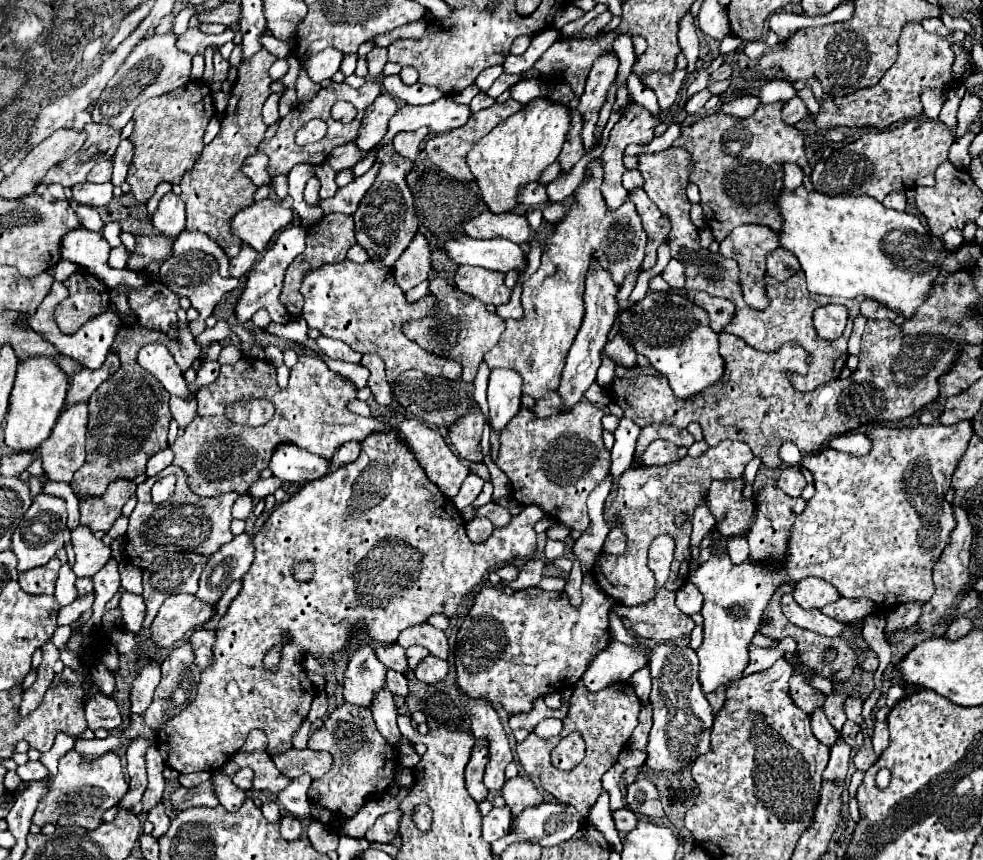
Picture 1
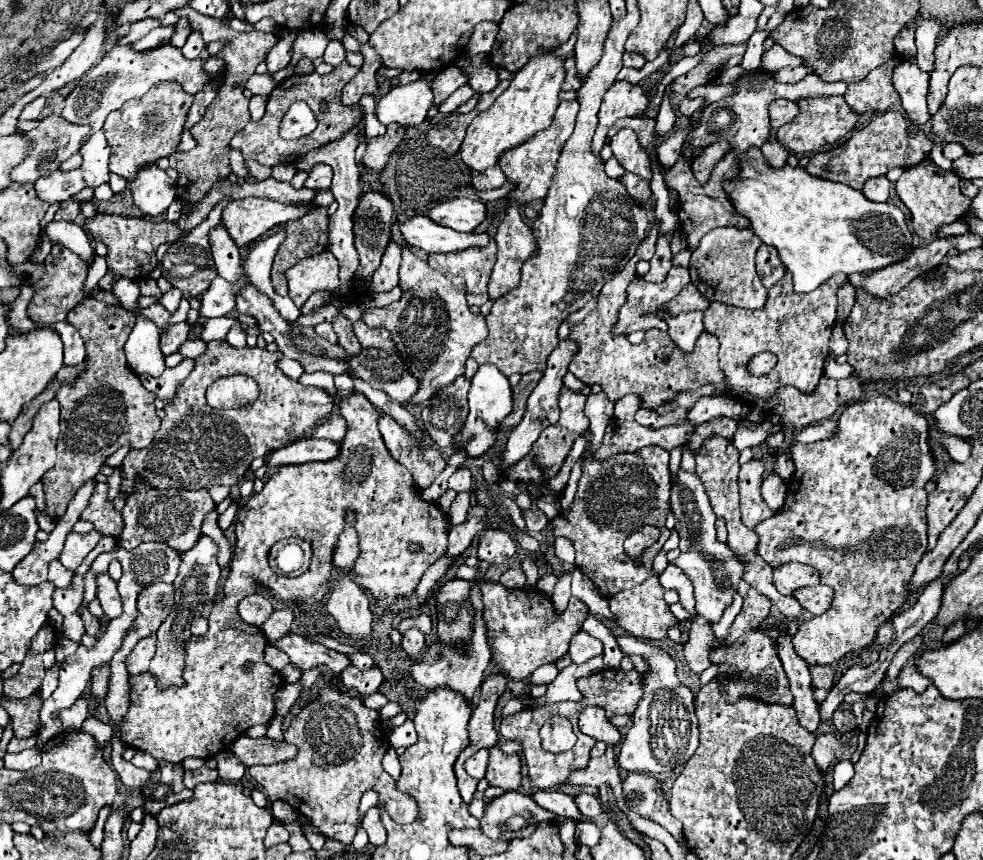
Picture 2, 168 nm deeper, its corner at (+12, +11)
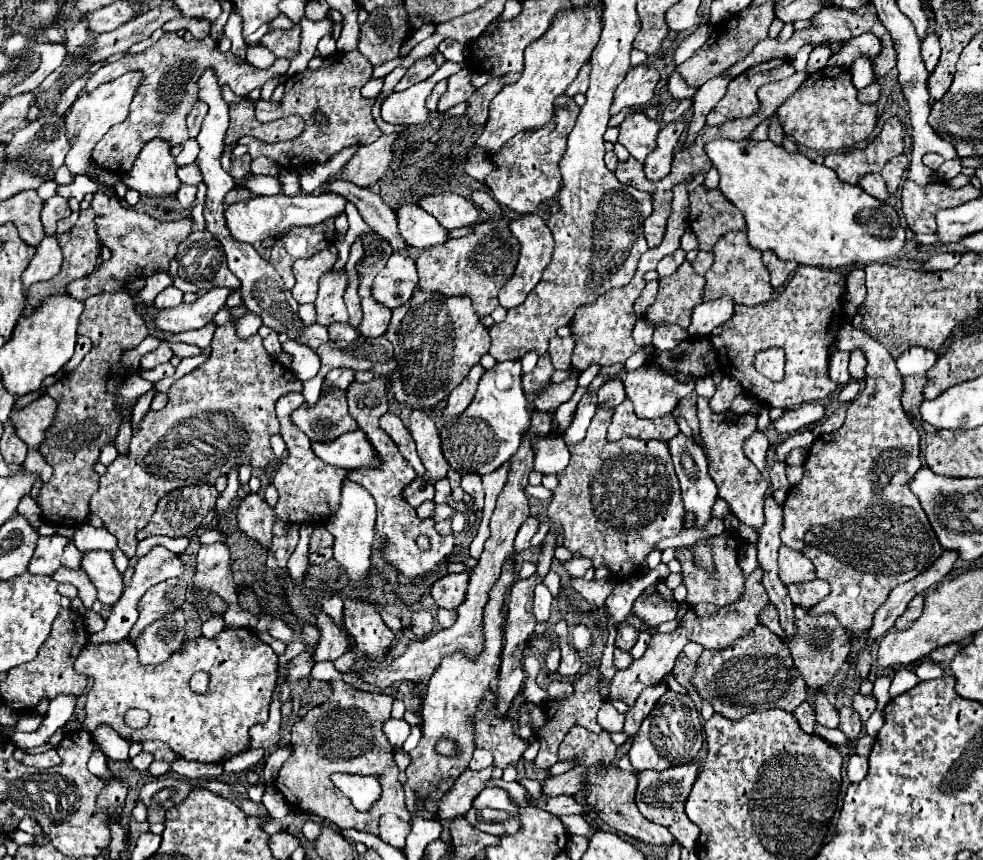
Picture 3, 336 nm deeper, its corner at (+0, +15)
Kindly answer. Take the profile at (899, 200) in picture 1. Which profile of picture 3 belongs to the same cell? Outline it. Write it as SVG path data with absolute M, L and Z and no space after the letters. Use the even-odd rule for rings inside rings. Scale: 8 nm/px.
M867 173L863 177L863 181L859 181L859 185L871 195L871 197L877 197L881 201L889 201L889 191L887 191L887 185L883 181L883 177L879 173Z

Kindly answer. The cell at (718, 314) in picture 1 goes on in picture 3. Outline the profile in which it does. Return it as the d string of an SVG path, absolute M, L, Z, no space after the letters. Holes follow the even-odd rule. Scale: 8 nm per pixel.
M683 263L673 275L659 279L659 293L655 305L647 311L645 319L651 325L677 323L689 327L691 309L703 303L705 278L695 275L691 263Z

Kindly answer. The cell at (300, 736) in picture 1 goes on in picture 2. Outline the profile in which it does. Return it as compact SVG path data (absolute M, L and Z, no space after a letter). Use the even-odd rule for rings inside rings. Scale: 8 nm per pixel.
M275 717L275 719L271 721L269 731L267 731L267 737L269 737L269 739L273 739L273 741L283 741L283 727L281 727L281 723L283 723L283 717Z

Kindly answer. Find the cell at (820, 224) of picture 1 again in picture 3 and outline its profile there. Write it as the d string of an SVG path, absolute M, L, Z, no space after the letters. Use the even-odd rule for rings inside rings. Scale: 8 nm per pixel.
M717 139L705 145L711 163L717 167L721 181L719 189L723 195L743 213L747 221L749 243L755 249L771 249L783 261L797 261L799 265L815 267L855 267L869 263L887 263L903 253L907 243L907 229L897 223L897 209L889 203L873 199L859 185L837 181L837 173L825 165L819 165L803 153L789 153L775 145L771 139L765 141L729 141Z

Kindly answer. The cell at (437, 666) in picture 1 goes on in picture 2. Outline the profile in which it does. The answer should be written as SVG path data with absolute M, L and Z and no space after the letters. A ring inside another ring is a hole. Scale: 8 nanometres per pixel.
M409 629L403 633L403 639L401 639L401 647L407 651L407 655L415 657L417 653L423 651L425 647L425 635L419 631L419 629Z

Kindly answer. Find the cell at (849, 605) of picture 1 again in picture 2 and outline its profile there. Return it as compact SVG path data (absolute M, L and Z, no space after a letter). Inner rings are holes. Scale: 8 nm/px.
M811 585L797 589L793 595L805 611L809 611L811 615L819 615L827 611L827 605L831 603L833 597L833 589L827 585Z

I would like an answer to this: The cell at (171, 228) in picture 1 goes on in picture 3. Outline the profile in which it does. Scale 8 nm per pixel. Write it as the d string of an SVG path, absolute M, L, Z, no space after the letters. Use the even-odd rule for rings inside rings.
M163 139L149 141L141 149L133 169L127 173L127 179L123 179L123 183L151 199L177 195L181 181L177 177L177 163L171 157L169 149L171 145Z

